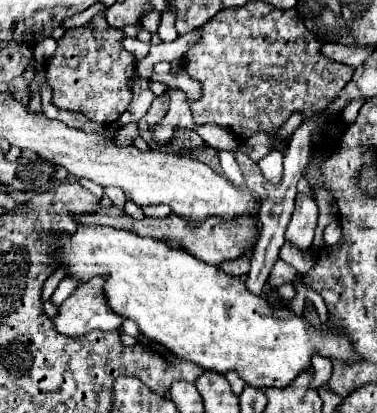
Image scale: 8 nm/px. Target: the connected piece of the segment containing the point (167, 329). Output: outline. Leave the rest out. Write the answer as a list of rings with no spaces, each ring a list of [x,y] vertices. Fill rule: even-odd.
[[[80,224],[78,230],[76,230],[76,234],[72,234],[72,236],[70,236],[70,234],[42,236],[42,240],[44,240],[44,242],[54,242],[54,240],[60,240],[60,242],[62,242],[62,246],[58,248],[58,254],[56,254],[56,256],[58,256],[58,260],[60,260],[60,266],[66,266],[66,268],[68,268],[68,276],[74,276],[74,278],[78,278],[80,282],[86,282],[86,280],[90,280],[92,276],[106,276],[108,280],[106,280],[104,292],[106,292],[108,304],[112,306],[112,310],[114,310],[116,314],[134,320],[134,322],[138,324],[140,332],[142,332],[146,338],[150,338],[150,340],[154,340],[154,342],[166,346],[174,356],[178,356],[178,358],[182,358],[182,360],[190,360],[190,362],[202,366],[204,370],[218,372],[218,374],[226,374],[228,370],[234,370],[234,372],[238,372],[238,376],[240,376],[248,386],[254,386],[254,388],[262,388],[262,390],[264,390],[264,388],[284,388],[284,386],[290,386],[292,380],[294,380],[300,372],[304,372],[304,370],[310,368],[310,364],[312,364],[310,360],[312,360],[314,354],[320,354],[320,356],[330,358],[330,360],[336,358],[336,360],[346,362],[346,364],[352,364],[354,360],[358,360],[358,356],[356,356],[356,352],[354,352],[354,348],[352,348],[352,342],[348,340],[348,336],[344,334],[342,328],[336,328],[332,322],[324,322],[324,324],[320,324],[320,326],[310,326],[310,324],[308,324],[304,318],[300,318],[290,306],[286,306],[286,304],[284,304],[284,306],[272,306],[272,304],[268,302],[266,296],[256,296],[256,294],[248,292],[246,284],[244,284],[238,276],[228,276],[226,272],[220,272],[218,266],[210,266],[210,264],[206,264],[206,262],[200,262],[200,260],[196,260],[194,256],[190,256],[190,254],[184,252],[184,250],[172,250],[172,248],[168,248],[162,240],[156,240],[156,238],[142,238],[142,236],[136,236],[134,232],[128,232],[128,230],[118,230],[118,228],[110,228],[110,226],[92,226],[92,224]]]

